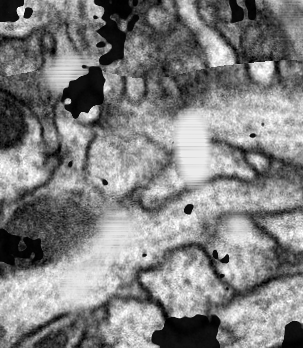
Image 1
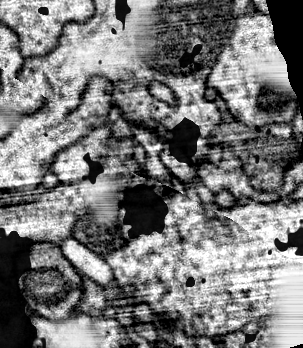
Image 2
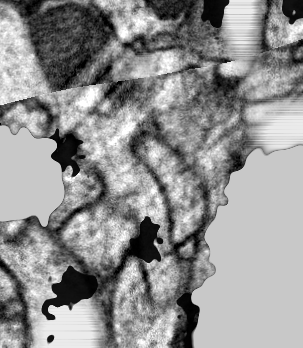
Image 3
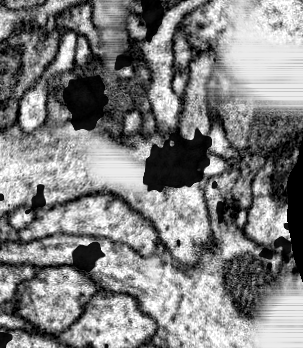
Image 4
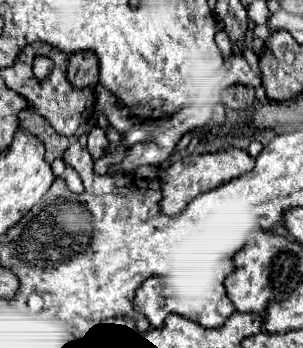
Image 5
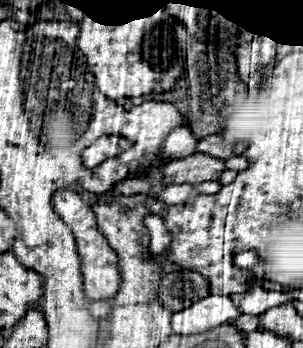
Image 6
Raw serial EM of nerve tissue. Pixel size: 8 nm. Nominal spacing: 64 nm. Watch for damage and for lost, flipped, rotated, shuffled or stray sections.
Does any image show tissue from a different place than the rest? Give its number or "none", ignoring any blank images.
none

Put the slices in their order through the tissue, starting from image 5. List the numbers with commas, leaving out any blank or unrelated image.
5, 2, 6, 3, 1, 4

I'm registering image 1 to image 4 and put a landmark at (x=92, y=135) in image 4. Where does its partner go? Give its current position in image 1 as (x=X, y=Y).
(x=203, y=87)

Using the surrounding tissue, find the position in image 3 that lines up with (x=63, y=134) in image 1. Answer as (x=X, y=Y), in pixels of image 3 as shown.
(x=162, y=56)

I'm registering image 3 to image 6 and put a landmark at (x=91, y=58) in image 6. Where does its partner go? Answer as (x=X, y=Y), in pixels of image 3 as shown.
(x=105, y=9)

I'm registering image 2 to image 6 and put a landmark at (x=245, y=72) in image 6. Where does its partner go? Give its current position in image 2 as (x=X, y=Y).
(x=296, y=177)

